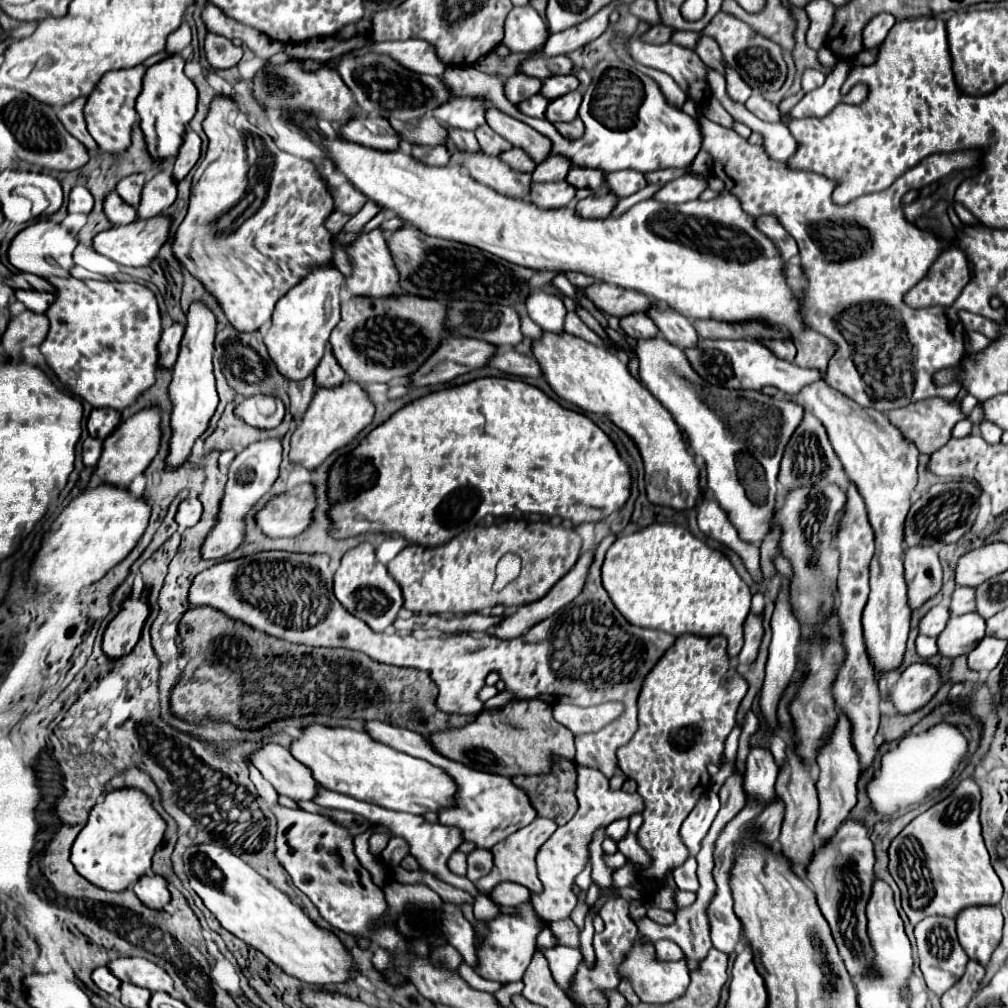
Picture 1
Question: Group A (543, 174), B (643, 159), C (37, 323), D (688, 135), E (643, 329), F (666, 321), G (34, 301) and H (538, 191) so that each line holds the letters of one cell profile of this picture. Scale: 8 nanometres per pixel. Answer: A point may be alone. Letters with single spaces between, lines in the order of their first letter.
A
B D
C
E
F
G
H

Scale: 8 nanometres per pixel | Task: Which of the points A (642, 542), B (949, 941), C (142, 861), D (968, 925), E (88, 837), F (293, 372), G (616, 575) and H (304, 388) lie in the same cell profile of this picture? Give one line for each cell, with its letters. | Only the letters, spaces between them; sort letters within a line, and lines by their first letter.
A G
B
C E
D
F
H

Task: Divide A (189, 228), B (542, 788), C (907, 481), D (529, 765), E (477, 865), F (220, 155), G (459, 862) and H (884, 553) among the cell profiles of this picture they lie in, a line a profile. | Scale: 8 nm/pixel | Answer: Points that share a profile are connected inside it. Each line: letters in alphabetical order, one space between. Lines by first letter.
A F
B
C H
D
E
G

